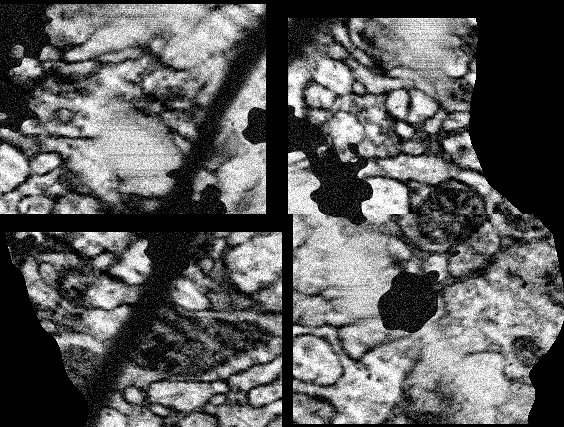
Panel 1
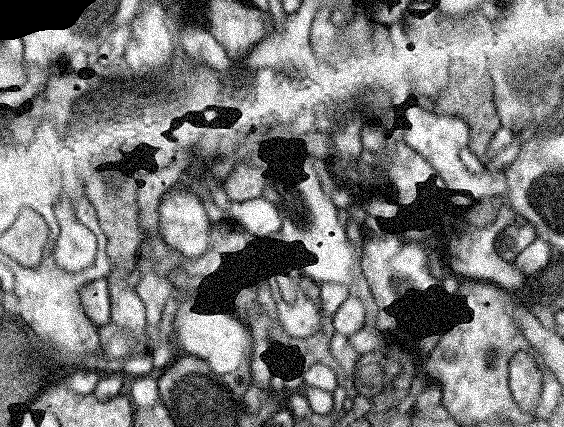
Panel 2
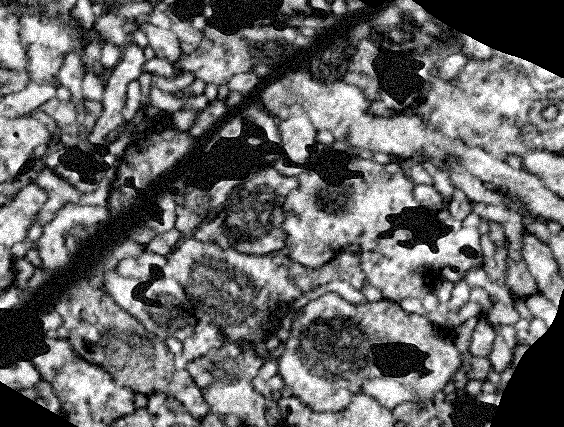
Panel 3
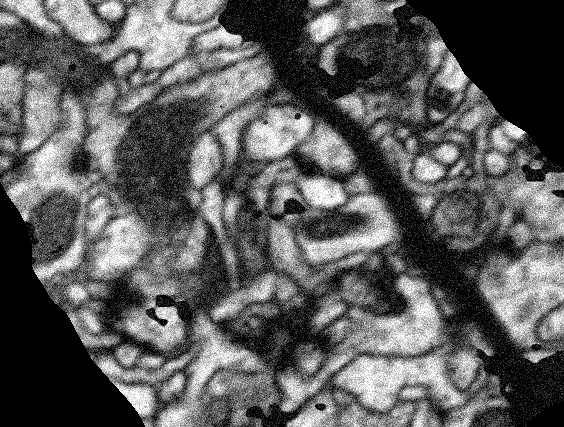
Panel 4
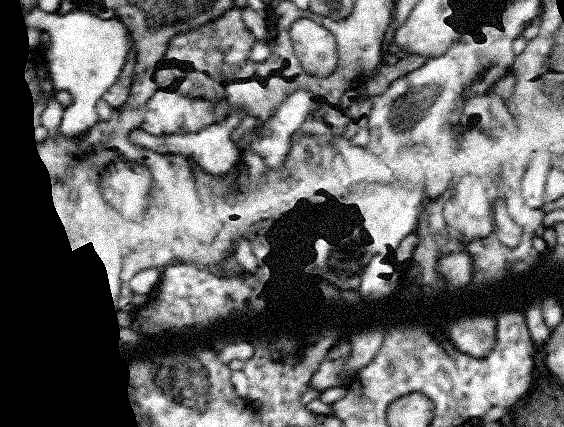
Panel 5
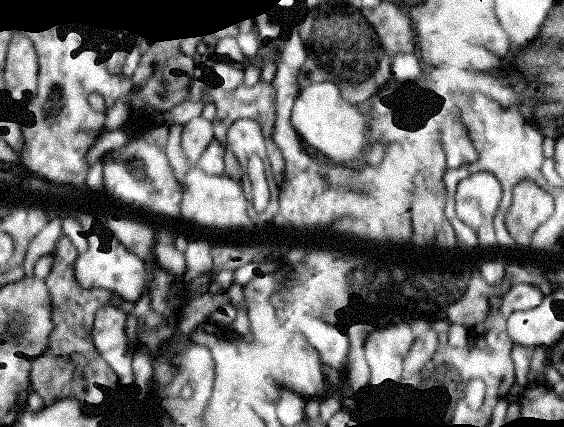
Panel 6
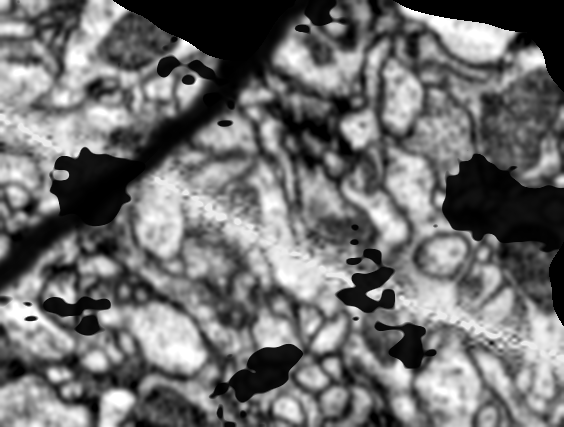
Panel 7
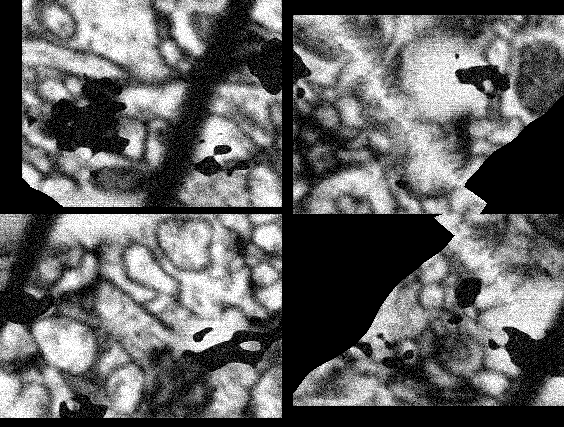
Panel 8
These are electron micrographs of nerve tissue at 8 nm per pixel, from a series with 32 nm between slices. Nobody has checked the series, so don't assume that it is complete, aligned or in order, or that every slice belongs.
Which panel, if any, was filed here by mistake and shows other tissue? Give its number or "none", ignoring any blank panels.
3

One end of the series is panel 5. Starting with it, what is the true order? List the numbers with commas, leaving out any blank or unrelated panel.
5, 7, 8, 4, 2, 6, 1

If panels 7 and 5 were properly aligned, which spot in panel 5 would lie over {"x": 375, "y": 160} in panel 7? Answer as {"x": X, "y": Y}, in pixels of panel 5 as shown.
{"x": 241, "y": 129}

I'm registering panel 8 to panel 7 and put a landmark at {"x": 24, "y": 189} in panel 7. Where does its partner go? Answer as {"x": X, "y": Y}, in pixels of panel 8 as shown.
{"x": 263, "y": 285}

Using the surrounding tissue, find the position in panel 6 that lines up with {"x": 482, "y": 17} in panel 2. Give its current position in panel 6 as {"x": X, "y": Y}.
{"x": 40, "y": 393}

